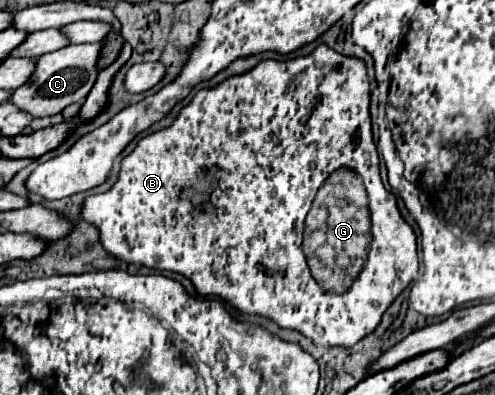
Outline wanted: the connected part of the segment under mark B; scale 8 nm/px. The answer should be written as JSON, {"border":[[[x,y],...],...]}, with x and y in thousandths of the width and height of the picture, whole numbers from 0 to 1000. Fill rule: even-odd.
{"border":[[[644,111],[632,137],[604,142],[588,157],[527,152],[491,187],[467,192],[430,223],[402,228],[390,253],[362,278],[345,319],[285,349],[273,380],[248,400],[228,476],[168,506],[164,552],[196,572],[204,623],[248,663],[362,689],[386,709],[402,749],[442,749],[483,795],[535,800],[564,830],[600,835],[636,876],[709,881],[709,871],[721,871],[762,830],[786,770],[846,704],[838,582],[810,547],[798,491],[778,481],[766,446],[766,390],[749,334],[745,253],[749,218],[737,157],[717,142],[685,137],[661,111]],[[430,415],[442,420],[438,476],[418,476],[414,486],[426,496],[434,542],[398,537],[378,547],[386,522],[362,511],[366,481],[394,471],[398,486],[410,486],[406,430]],[[685,420],[705,420],[733,446],[745,491],[754,613],[745,658],[713,724],[697,744],[661,744],[620,678],[608,608],[612,562],[644,471]]]}

